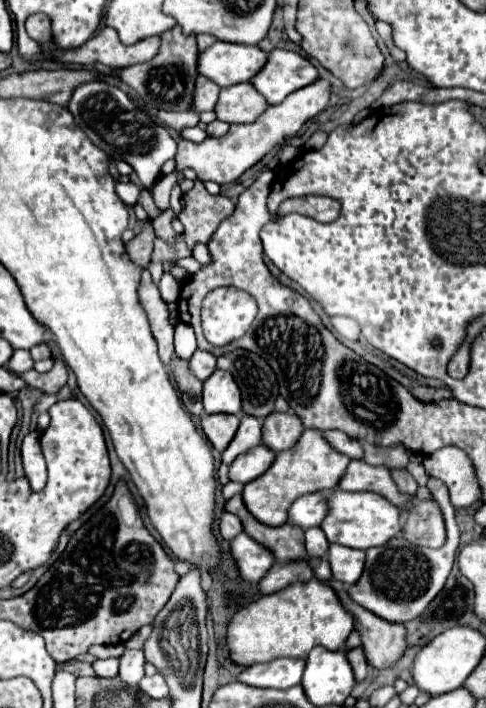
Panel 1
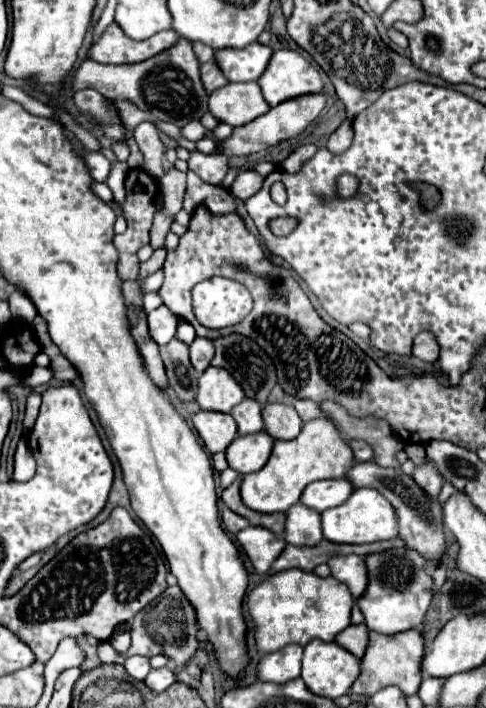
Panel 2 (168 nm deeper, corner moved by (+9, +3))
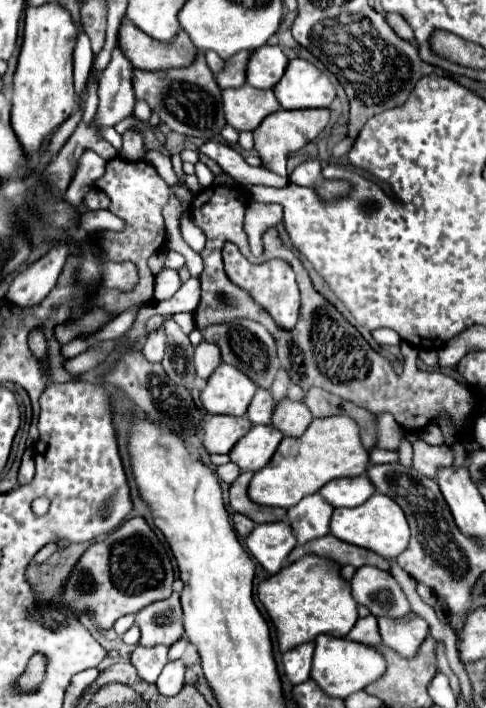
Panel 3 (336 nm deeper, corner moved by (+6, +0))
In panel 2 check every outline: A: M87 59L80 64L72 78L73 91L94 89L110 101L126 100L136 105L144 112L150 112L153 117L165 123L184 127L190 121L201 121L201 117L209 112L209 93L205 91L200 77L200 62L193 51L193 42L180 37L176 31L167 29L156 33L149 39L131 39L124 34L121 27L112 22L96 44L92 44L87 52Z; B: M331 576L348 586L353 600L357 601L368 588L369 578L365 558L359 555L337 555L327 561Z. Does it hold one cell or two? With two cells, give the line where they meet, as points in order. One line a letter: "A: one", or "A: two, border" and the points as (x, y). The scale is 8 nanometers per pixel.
A: two, border (181, 37), (165, 50), (161, 50), (157, 54), (135, 63), (103, 63), (87, 58)
B: one

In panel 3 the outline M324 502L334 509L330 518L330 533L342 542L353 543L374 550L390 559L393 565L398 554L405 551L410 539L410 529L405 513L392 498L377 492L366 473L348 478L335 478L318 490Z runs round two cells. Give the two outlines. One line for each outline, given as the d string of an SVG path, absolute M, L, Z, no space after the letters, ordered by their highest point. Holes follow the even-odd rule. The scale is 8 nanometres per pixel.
M366 473L348 478L335 478L324 484L318 494L334 509L357 507L376 492Z
M377 491L364 504L357 507L333 509L330 518L330 533L342 542L374 550L380 556L390 559L393 565L396 563L398 554L405 551L410 539L409 524L403 510L392 498Z

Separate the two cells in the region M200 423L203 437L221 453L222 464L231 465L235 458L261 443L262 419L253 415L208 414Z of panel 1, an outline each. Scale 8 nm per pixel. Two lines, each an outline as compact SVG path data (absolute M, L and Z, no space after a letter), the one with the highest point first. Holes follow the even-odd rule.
M208 414L200 420L203 437L214 450L223 453L239 429L241 415Z
M241 415L239 429L224 452L221 453L222 464L231 465L235 458L261 443L262 419L253 415Z

